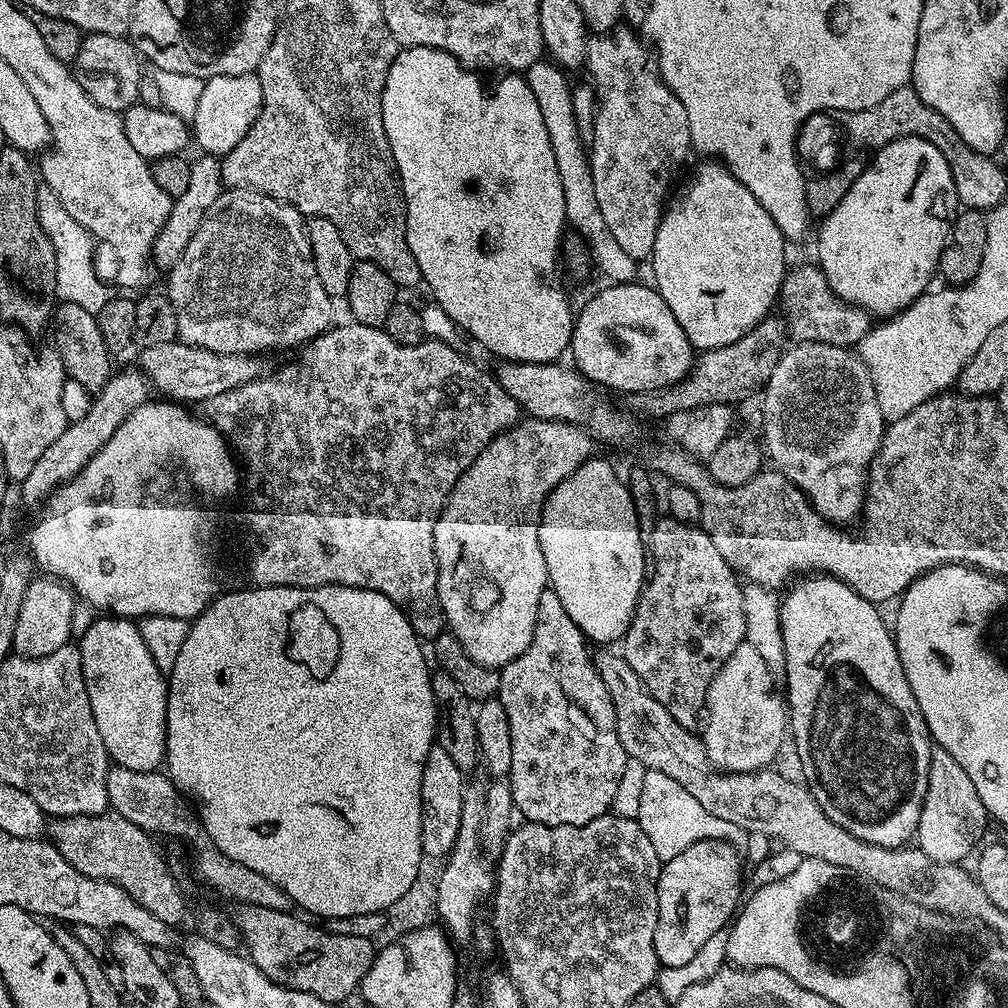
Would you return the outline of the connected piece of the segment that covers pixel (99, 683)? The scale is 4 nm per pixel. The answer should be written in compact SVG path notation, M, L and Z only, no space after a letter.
M115 614L101 615L93 621L84 636L79 637L78 647L90 710L94 710L95 725L98 726L98 734L102 734L102 746L106 746L109 761L113 765L123 765L126 760L124 748L152 748L146 764L149 769L159 769L165 763L168 681L166 673L159 668L153 654L147 649L140 624Z

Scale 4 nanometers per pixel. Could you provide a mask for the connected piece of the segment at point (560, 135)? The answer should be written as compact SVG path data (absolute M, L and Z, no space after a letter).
M552 62L530 66L526 73L530 90L534 90L534 98L538 101L538 110L542 110L542 122L546 122L546 134L550 134L550 143L554 146L558 174L561 175L562 190L565 191L566 221L582 236L580 238L585 242L595 267L597 264L599 270L607 277L607 281L631 283L637 277L635 274L638 262L620 247L606 226L604 215L595 201L589 153L586 151L585 141L580 141L580 124L576 121L576 108L572 105L572 88L568 85L566 77L568 76Z

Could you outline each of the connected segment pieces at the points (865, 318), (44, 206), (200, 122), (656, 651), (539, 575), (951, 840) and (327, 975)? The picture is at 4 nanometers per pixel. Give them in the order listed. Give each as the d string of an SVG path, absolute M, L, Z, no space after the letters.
M815 263L804 264L793 272L791 269L785 275L778 295L778 308L781 308L779 311L787 325L787 335L801 344L830 343L844 348L856 346L874 324L873 317L863 308L833 294L824 273Z
M40 186L37 190L37 218L41 222L42 230L52 239L57 254L63 303L82 306L82 310L93 314L100 312L102 306L112 300L114 292L110 284L100 280L95 272L94 239L91 233L66 212L66 206L62 206L62 202L58 202L56 195L46 186Z
M259 75L218 76L205 79L202 84L201 97L198 100L197 112L190 119L190 132L194 137L194 144L201 148L199 150L201 153L217 158L224 157L227 152L234 150L234 146L238 146L238 142L242 142L242 138L246 138L250 126L254 126L258 118L261 106L262 86Z
M671 518L657 519L650 533L650 560L656 563L656 569L653 572L651 569L647 577L644 591L636 603L636 613L628 633L624 635L624 660L659 707L668 710L675 721L692 726L701 715L710 682L718 670L722 670L726 658L730 658L730 654L745 643L744 590L738 574L726 564L726 558L718 554L714 542L710 542L703 528L696 524L683 524Z
M531 418L521 419L519 422L507 428L504 432L499 432L492 441L474 458L474 462L465 472L460 475L460 480L452 488L448 495L448 502L440 512L440 517L436 519L434 526L433 549L436 551L437 564L437 601L443 612L444 622L447 631L461 643L462 650L473 662L481 664L482 667L502 669L527 650L534 634L536 625L536 615L540 605L540 595L549 587L548 571L546 570L546 558L542 558L542 542L538 538L540 529L540 516L544 512L544 504L548 501L548 496L560 487L561 482L567 478L578 466L582 466L587 460L593 459L592 444L593 437L589 436L582 428L577 428L570 424L559 424L557 420L534 420Z
M933 747L926 798L920 806L914 837L920 851L939 864L960 864L971 854L976 836L983 834L987 824L990 824L989 814L982 806L982 798L978 798L978 790L974 790L974 782L970 782L966 770L962 770L962 766L958 766L946 750Z
M237 903L235 908L231 917L240 932L243 947L248 947L246 955L252 964L276 984L297 988L299 992L313 992L333 1006L359 989L378 953L377 945L371 939L335 936L323 926L316 925L315 928L299 920L291 911L279 912L242 903Z

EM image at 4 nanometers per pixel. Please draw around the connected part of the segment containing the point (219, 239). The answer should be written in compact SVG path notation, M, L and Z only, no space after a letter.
M241 186L220 193L167 276L166 295L174 306L177 337L183 343L218 354L250 356L271 348L304 346L315 341L321 332L327 332L333 323L334 300L320 281L305 217L294 205L284 204L252 188Z

